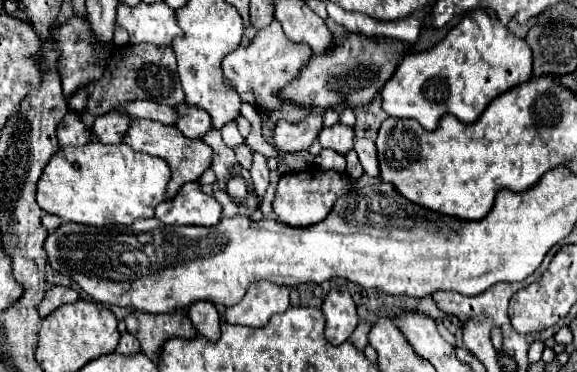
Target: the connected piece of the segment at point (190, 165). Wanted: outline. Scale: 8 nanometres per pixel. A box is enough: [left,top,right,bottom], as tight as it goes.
[123,120,213,198]

